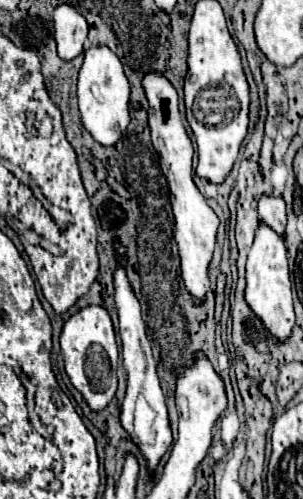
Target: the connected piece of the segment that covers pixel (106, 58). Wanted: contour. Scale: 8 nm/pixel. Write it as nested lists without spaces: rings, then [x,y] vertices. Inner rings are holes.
[[[90,46],[84,52],[84,64],[78,74],[78,104],[84,128],[102,146],[112,146],[130,124],[130,82],[124,74],[120,58],[106,46]]]

